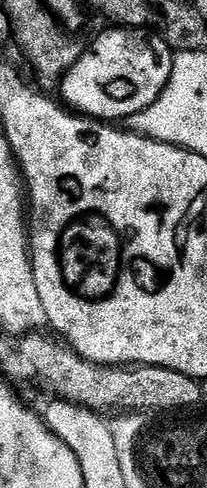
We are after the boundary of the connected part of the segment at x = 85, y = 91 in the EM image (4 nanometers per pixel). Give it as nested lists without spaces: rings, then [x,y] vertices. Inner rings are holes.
[[[131,28],[108,29],[112,30],[102,31],[65,72],[58,94],[67,109],[112,124],[120,120],[116,118],[132,118],[158,100],[170,80],[174,51],[158,34]]]

